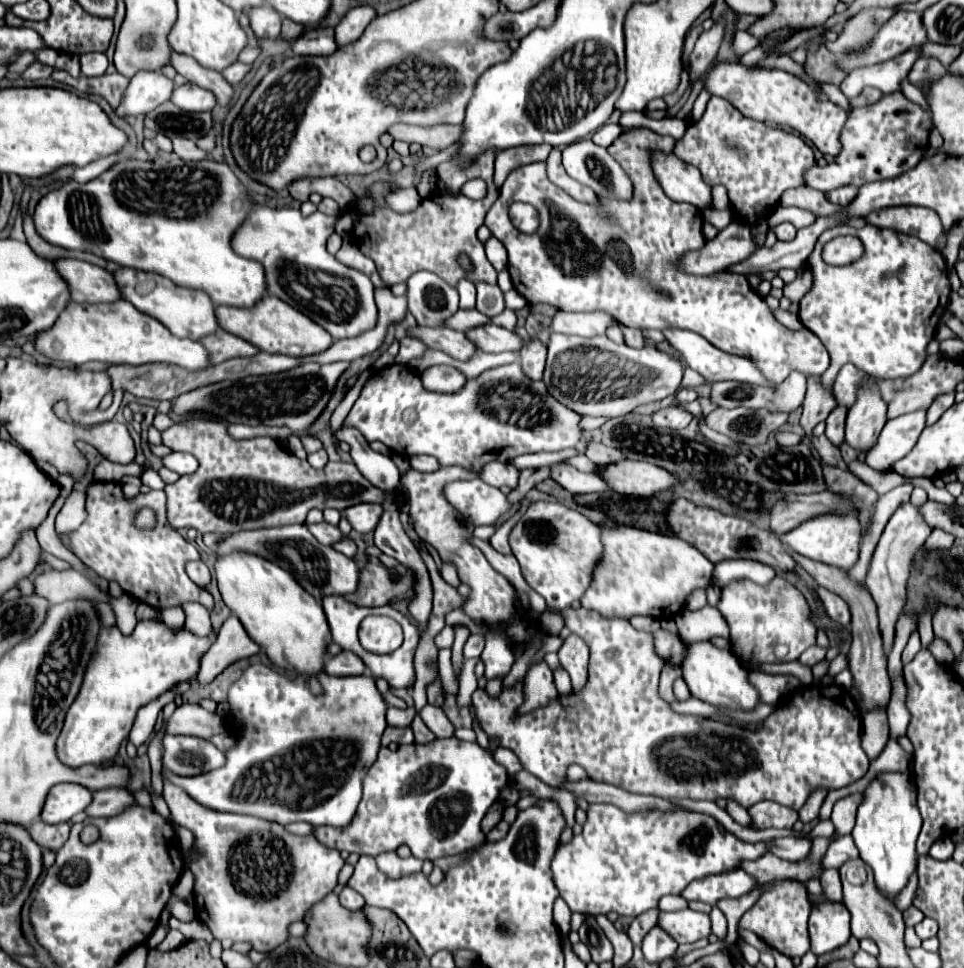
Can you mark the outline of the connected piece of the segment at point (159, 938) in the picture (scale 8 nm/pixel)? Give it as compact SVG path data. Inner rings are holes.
M158 924L158 927L153 931L152 935L147 940L147 946L149 948L156 948L166 937L168 933L168 926Z

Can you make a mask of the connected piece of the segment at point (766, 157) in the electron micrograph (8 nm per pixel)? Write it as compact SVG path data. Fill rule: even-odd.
M710 97L702 119L690 123L686 135L676 141L674 155L698 167L708 185L724 185L734 213L746 217L748 225L758 215L768 217L778 205L780 195L790 187L800 187L804 169L814 165L814 151L800 135L746 119L722 97Z

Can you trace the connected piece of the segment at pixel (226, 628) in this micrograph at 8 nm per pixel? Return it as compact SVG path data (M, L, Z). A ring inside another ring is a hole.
M230 615L224 621L216 641L212 643L208 653L202 657L198 681L208 683L218 673L222 673L230 663L244 659L244 657L252 657L258 651L260 651L260 645L250 639L250 635L242 627L240 619L236 615Z

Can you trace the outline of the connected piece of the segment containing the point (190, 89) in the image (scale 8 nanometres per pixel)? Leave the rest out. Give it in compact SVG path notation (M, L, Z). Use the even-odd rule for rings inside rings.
M192 83L176 87L172 93L172 103L186 111L212 111L212 107L216 105L214 95L210 91Z

